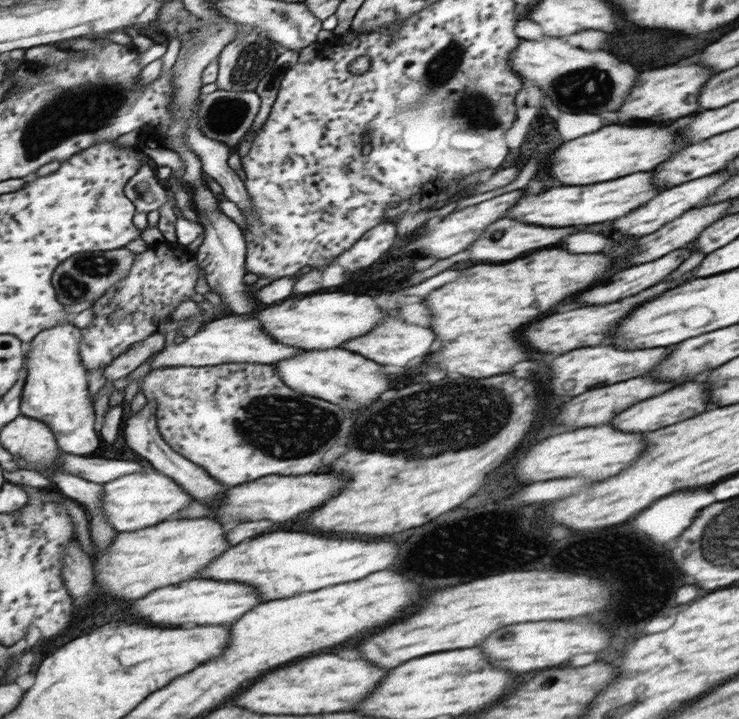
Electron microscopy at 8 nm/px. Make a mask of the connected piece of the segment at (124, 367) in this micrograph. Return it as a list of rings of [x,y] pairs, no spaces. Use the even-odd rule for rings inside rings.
[[[160,331],[154,333],[152,337],[148,337],[146,341],[138,342],[138,345],[134,345],[130,351],[120,355],[118,359],[114,360],[114,363],[108,364],[104,368],[103,375],[108,383],[118,380],[118,378],[126,378],[136,370],[140,368],[150,356],[155,355],[165,349],[166,346],[166,331]]]

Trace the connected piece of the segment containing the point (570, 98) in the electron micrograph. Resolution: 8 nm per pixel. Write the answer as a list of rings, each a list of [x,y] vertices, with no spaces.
[[[562,38],[522,39],[518,48],[510,53],[510,67],[522,76],[522,82],[538,86],[558,110],[570,114],[600,114],[618,110],[636,78],[636,70],[612,54],[604,50],[586,52],[566,44]]]

